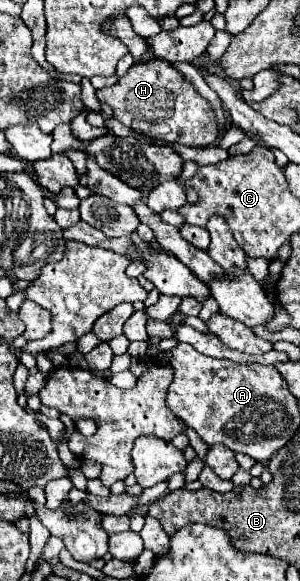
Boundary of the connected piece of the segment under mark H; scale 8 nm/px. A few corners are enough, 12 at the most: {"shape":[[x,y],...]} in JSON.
{"shape":[[133,64],[97,90],[127,128],[205,148],[207,100],[171,64]]}

